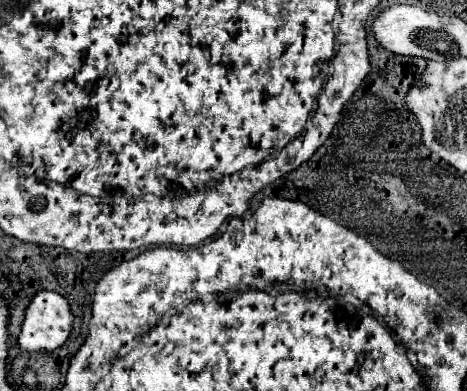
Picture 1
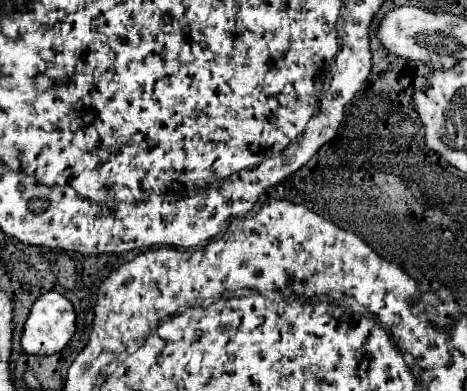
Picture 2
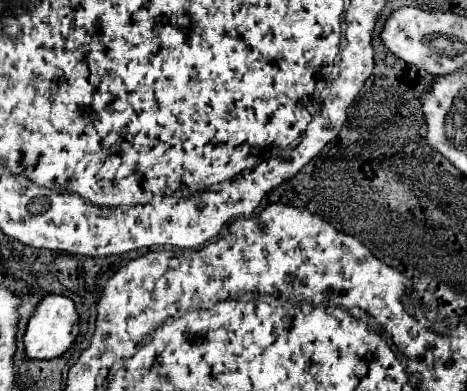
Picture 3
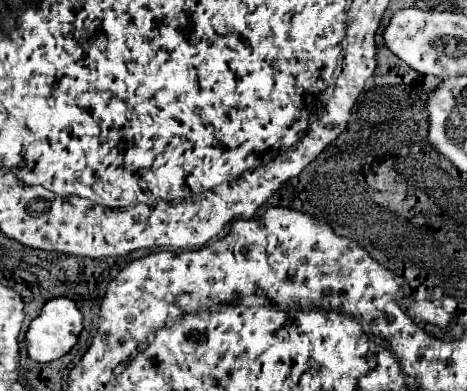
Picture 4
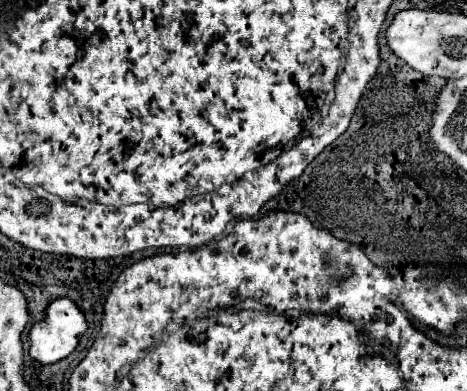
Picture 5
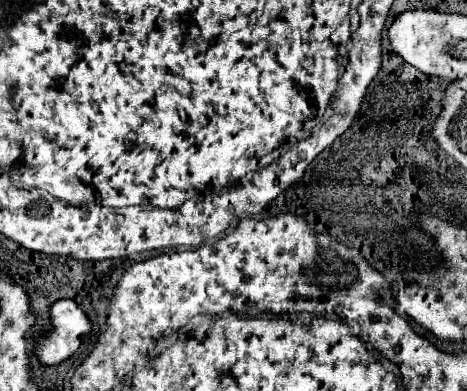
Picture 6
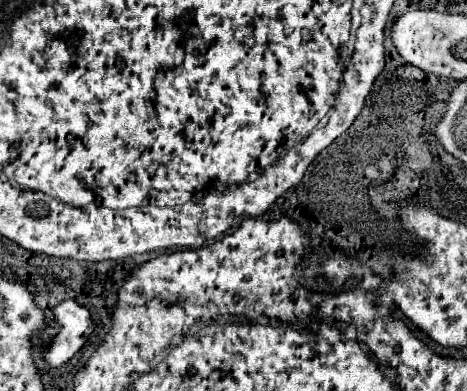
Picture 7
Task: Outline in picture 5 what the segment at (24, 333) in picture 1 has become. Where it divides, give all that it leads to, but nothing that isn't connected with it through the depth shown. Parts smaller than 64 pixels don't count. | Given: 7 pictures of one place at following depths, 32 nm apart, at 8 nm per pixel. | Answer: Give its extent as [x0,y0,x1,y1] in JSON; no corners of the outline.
[28,298,86,364]

